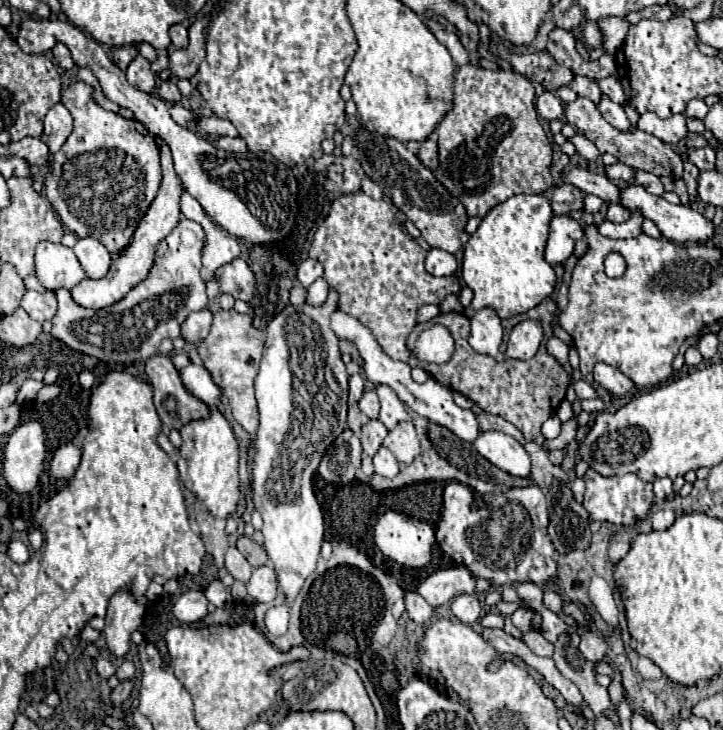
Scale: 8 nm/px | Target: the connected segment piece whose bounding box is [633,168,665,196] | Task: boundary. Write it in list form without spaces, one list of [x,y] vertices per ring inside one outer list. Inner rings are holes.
[[[633,168],[633,172],[635,172],[635,178],[633,178],[633,182],[635,184],[639,184],[639,186],[643,186],[649,194],[655,194],[655,196],[661,196],[665,190],[663,190],[663,184],[661,184],[661,180],[655,176],[655,174],[651,174],[651,172],[645,172],[645,170],[637,170],[637,168]]]

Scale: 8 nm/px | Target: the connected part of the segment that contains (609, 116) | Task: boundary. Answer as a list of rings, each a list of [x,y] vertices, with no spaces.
[[[601,96],[599,104],[597,104],[597,110],[603,114],[603,118],[605,118],[609,124],[613,124],[613,126],[619,128],[619,130],[627,130],[627,128],[631,126],[631,122],[627,120],[627,114],[625,114],[623,106],[611,102],[607,96]]]

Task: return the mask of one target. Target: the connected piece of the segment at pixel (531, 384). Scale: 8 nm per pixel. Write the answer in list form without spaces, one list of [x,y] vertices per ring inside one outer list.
[[[545,298],[539,306],[531,308],[529,312],[523,312],[523,314],[517,314],[515,318],[509,318],[509,320],[503,320],[503,344],[501,344],[501,350],[507,348],[507,340],[509,340],[509,332],[511,328],[521,322],[521,320],[527,320],[527,318],[537,318],[543,322],[543,330],[545,330],[545,336],[543,336],[543,342],[539,346],[539,352],[531,358],[531,360],[505,360],[505,362],[497,362],[493,360],[491,356],[485,356],[485,354],[477,354],[467,341],[470,332],[470,321],[463,314],[457,314],[457,312],[449,312],[449,314],[439,314],[435,316],[433,320],[429,320],[427,324],[417,324],[413,328],[413,332],[409,334],[407,338],[407,348],[413,350],[415,346],[415,338],[419,336],[419,332],[423,332],[425,328],[429,328],[431,324],[441,324],[445,326],[453,340],[455,340],[455,352],[451,356],[449,362],[445,364],[429,364],[429,362],[421,362],[417,360],[415,356],[409,358],[409,366],[411,368],[423,368],[427,374],[431,374],[439,384],[443,384],[445,388],[453,390],[453,392],[461,392],[465,394],[467,398],[471,398],[475,404],[479,404],[485,412],[489,414],[497,414],[497,416],[503,416],[505,420],[513,422],[519,430],[523,430],[523,436],[529,438],[529,440],[535,440],[537,444],[543,442],[543,434],[541,434],[541,424],[553,414],[553,410],[557,410],[559,402],[565,398],[565,392],[567,392],[567,386],[569,386],[569,374],[565,372],[565,368],[547,352],[545,344],[549,340],[549,336],[553,336],[553,326],[551,326],[551,320],[553,320],[553,314],[555,314],[557,306],[551,298]]]

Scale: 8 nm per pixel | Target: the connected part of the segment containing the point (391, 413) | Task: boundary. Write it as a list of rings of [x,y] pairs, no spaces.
[[[377,384],[375,386],[377,394],[379,394],[379,402],[381,402],[381,412],[379,412],[379,420],[387,426],[387,430],[391,430],[397,422],[401,420],[409,420],[407,408],[405,404],[399,400],[399,396],[385,384]]]

